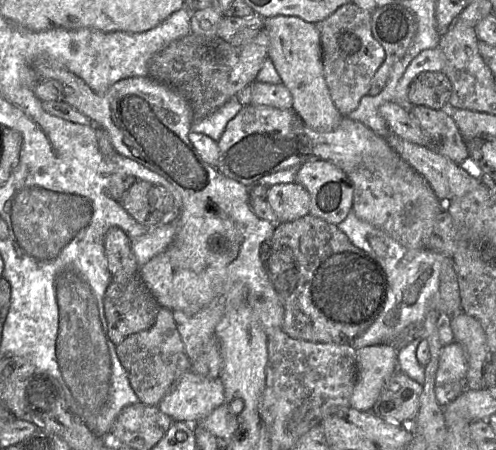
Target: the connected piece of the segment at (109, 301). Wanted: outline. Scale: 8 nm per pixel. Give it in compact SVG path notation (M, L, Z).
M138 275L125 282L111 281L105 291L103 303L108 336L115 345L120 344L128 336L153 326L161 308Z

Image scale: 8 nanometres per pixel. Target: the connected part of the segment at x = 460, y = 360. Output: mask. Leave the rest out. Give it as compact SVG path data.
M456 342L447 346L442 345L435 373L435 386L463 380L466 378L466 373L467 360L462 347Z

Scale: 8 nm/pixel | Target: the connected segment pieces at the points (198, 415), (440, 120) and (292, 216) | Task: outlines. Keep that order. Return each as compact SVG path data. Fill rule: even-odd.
M191 368L177 378L158 407L173 420L195 423L224 402L225 390L221 377L208 378Z
M410 106L424 133L432 141L432 151L461 165L470 154L450 109L435 110L426 106Z
M296 181L269 187L266 200L280 222L293 221L310 213L310 195Z

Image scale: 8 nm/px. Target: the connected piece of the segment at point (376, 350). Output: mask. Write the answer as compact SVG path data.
M371 345L356 350L357 379L351 405L372 411L384 384L398 369L398 352L392 345Z

